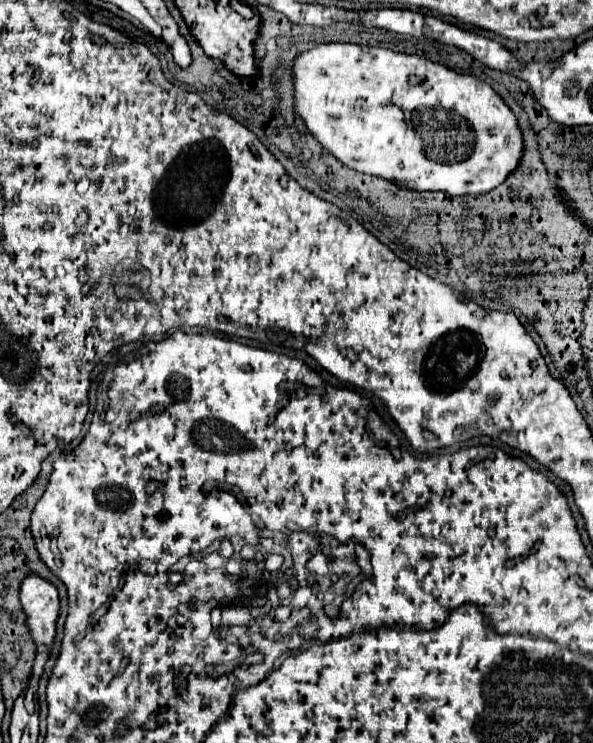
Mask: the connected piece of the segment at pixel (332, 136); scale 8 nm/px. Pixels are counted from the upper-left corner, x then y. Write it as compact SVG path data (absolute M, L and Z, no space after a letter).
M320 44L304 54L300 54L294 62L294 90L296 90L296 110L300 118L306 122L308 130L312 136L328 148L342 164L348 168L362 172L362 174L372 174L380 176L386 180L396 180L400 184L410 184L412 190L440 190L448 192L452 196L464 196L464 194L486 194L500 186L520 164L522 154L524 154L524 138L518 126L518 118L512 114L512 110L504 104L504 100L494 92L494 88L474 76L468 74L458 74L442 64L430 62L420 56L408 56L408 54L398 54L386 48L370 48L370 46L358 46L358 44Z

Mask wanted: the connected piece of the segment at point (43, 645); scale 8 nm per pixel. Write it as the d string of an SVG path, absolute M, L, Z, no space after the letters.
M30 574L20 588L20 600L22 608L28 616L28 628L32 632L32 640L38 648L34 672L30 676L30 690L38 690L40 676L44 672L44 664L50 656L50 648L56 636L56 620L60 614L60 598L54 584L48 580Z

